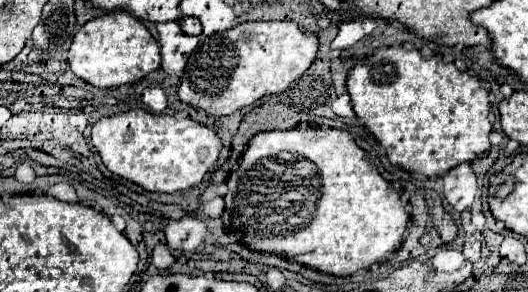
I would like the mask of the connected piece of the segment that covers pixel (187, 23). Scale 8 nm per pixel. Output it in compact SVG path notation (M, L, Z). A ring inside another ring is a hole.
M183 17L181 21L181 29L187 33L187 35L201 35L201 23L199 23L199 19L195 19L195 17Z

